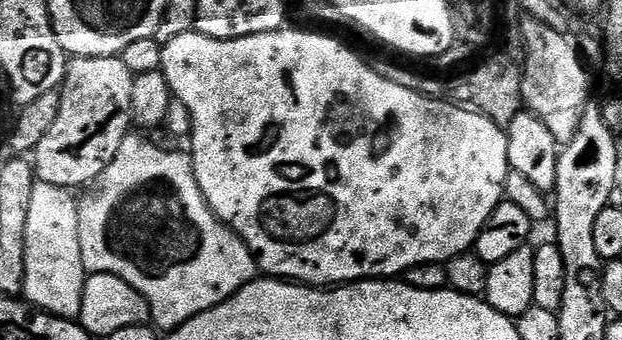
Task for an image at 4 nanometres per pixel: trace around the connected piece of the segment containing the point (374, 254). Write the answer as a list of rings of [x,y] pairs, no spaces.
[[[286,27],[274,33],[251,35],[243,39],[224,41],[223,39],[211,39],[207,35],[194,31],[187,35],[179,35],[176,39],[171,39],[171,43],[161,46],[161,50],[163,51],[163,63],[161,64],[160,72],[165,74],[174,98],[182,101],[187,107],[187,111],[191,111],[191,119],[193,120],[191,134],[193,149],[191,148],[191,156],[193,158],[195,179],[199,183],[199,187],[203,191],[211,211],[224,225],[228,225],[233,232],[238,233],[245,240],[245,246],[257,258],[258,270],[266,278],[284,279],[290,283],[300,283],[310,287],[340,287],[346,283],[356,283],[366,279],[393,279],[398,275],[404,275],[411,267],[422,265],[423,263],[431,263],[432,261],[447,262],[455,255],[470,252],[474,248],[477,236],[481,234],[481,228],[487,223],[491,211],[495,211],[497,204],[505,197],[505,180],[510,170],[509,156],[507,155],[509,138],[502,126],[497,125],[491,119],[487,119],[474,110],[463,109],[460,105],[450,105],[447,101],[436,101],[430,97],[424,97],[421,93],[411,91],[407,87],[399,87],[399,83],[391,83],[391,79],[383,79],[383,75],[375,72],[368,60],[365,62],[359,54],[352,53],[347,46],[340,45],[333,37],[324,37],[321,33],[304,33],[301,29]]]

